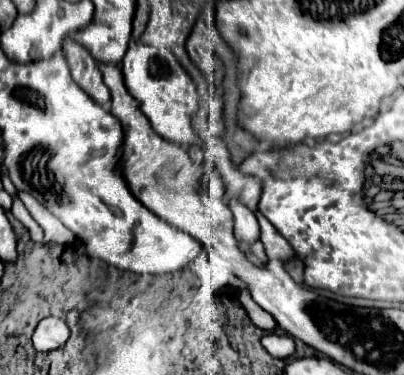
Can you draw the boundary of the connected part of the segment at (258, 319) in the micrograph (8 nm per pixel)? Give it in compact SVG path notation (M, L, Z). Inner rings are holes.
M239 290L239 302L243 304L243 308L247 310L251 322L263 330L275 330L277 328L277 322L273 322L273 316L269 316L261 306L257 306L253 302L253 298L249 296L249 290Z

